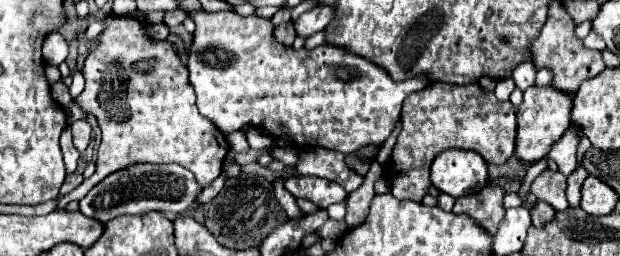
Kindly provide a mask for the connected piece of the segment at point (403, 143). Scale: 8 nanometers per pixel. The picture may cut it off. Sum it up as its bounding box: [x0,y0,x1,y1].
[385,82,517,202]

